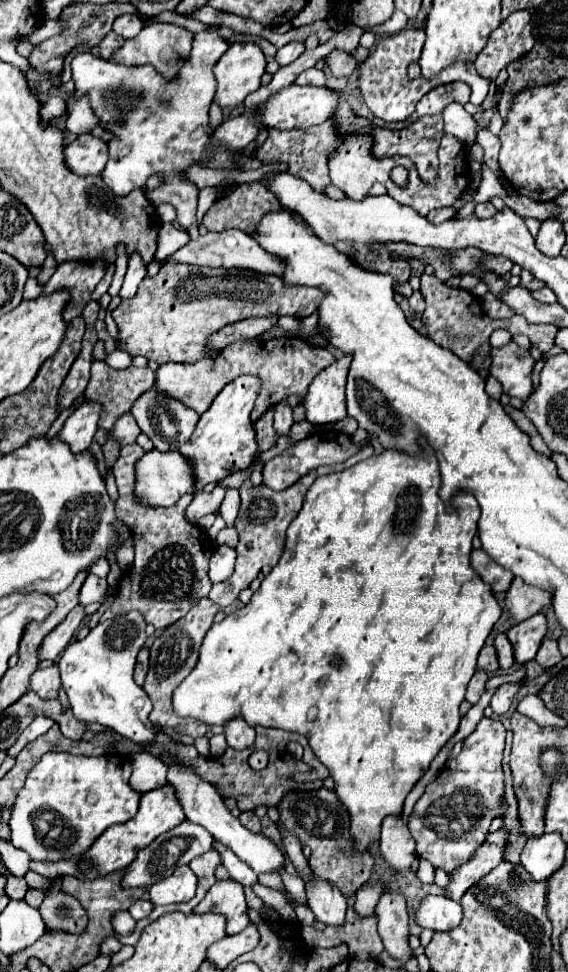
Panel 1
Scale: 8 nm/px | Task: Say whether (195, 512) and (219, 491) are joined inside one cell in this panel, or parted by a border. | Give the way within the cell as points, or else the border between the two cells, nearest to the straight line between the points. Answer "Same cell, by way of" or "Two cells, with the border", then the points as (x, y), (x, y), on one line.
Same cell, by way of (202, 508)

